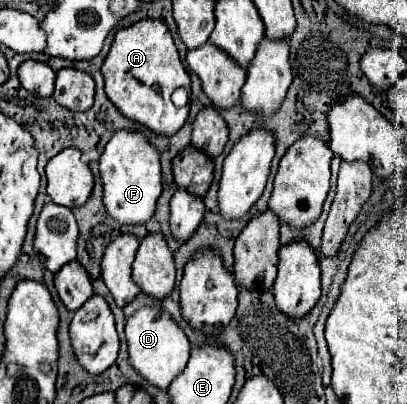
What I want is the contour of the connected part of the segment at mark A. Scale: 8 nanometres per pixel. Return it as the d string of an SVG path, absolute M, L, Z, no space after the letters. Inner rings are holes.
M144 18L128 28L118 30L104 60L102 74L108 98L126 118L140 122L164 136L172 136L184 126L188 118L188 106L174 106L170 96L180 86L190 88L190 76L184 70L172 34L162 20Z

